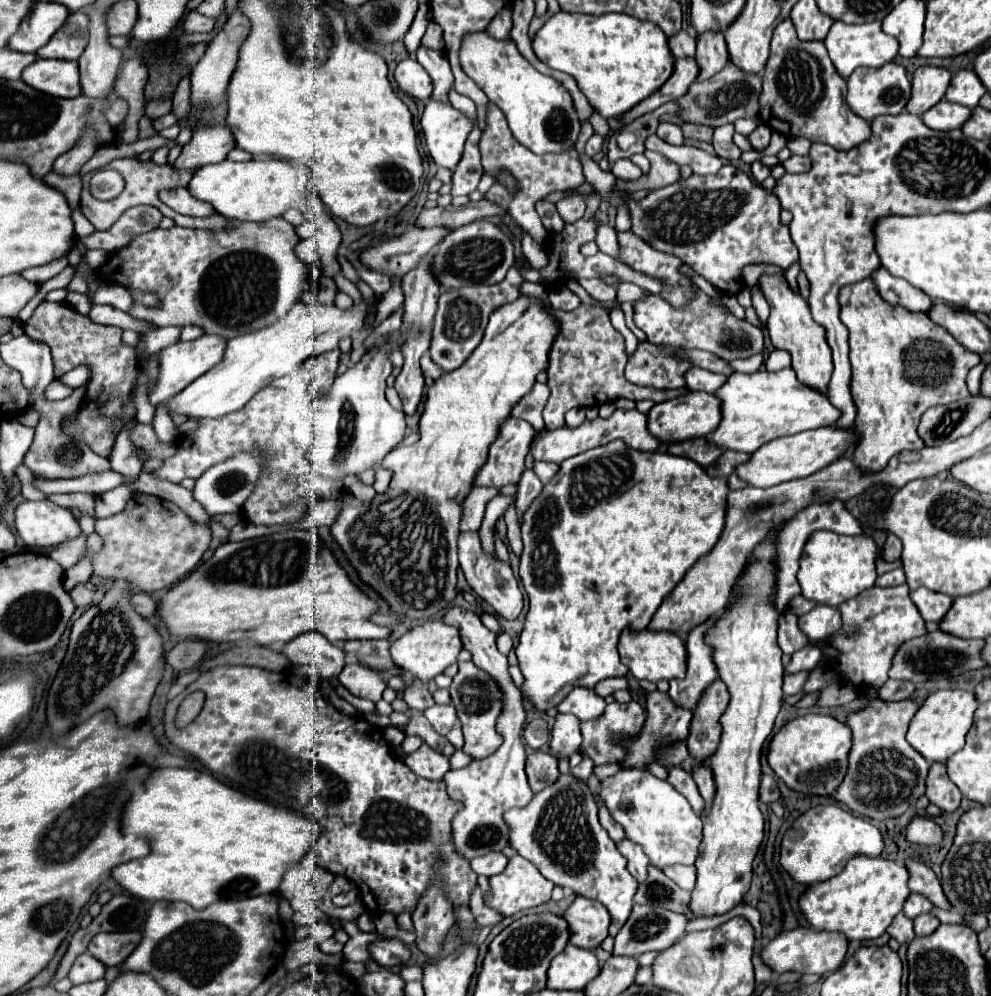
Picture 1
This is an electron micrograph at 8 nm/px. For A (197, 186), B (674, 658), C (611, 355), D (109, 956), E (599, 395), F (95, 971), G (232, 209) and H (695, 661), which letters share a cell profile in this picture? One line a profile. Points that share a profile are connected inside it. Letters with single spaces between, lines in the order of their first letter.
A G
B
C E
D
F
H

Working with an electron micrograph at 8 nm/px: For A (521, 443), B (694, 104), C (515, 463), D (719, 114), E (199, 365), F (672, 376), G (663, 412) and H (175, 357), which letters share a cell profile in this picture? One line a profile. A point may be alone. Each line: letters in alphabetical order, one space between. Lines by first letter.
A C
B D
E H
F
G

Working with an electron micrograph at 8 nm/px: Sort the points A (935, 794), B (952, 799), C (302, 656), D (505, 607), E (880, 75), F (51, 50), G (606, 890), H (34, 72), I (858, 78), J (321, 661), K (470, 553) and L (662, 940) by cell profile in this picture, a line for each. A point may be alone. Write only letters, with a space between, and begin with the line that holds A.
A B
C J
D K
E I
F
G
H
L

